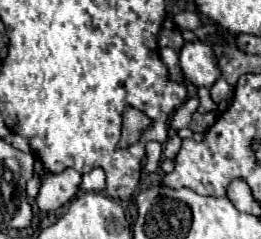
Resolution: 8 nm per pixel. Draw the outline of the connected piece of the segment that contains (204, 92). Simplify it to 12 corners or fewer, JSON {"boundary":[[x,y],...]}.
{"boundary":[[199,88],[198,112],[204,114],[217,109],[208,88]]}

